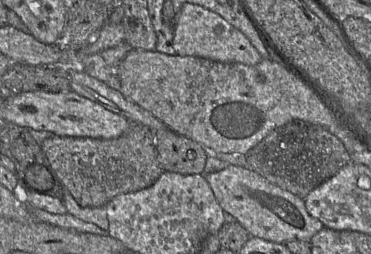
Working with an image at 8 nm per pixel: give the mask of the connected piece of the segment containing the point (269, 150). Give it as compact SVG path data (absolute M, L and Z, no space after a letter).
M294 120L277 128L246 154L246 168L301 199L350 162L343 143L326 128Z

